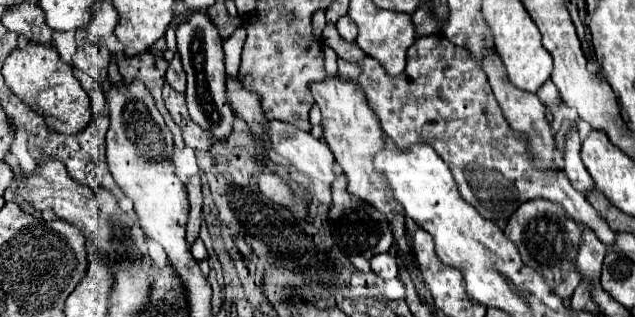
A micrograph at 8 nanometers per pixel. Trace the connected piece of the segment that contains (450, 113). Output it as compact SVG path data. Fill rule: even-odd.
M427 35L427 37L417 37L415 43L409 47L407 67L399 77L389 77L385 69L373 57L365 57L363 61L357 61L357 67L361 69L361 75L353 79L353 83L365 93L369 107L379 117L383 133L391 137L399 149L405 149L413 143L431 145L437 151L437 155L449 165L461 197L469 205L473 205L485 219L495 219L495 217L507 219L515 211L515 203L521 205L525 201L543 197L553 203L559 203L567 211L567 215L571 215L573 219L587 223L605 245L613 245L615 233L607 227L607 223L603 223L603 219L585 201L585 197L571 187L569 179L565 177L561 169L557 171L555 177L535 171L527 155L525 139L507 125L491 93L491 87L487 83L487 77L481 65L475 59L471 59L467 49L455 47L453 43L443 39L443 35Z

